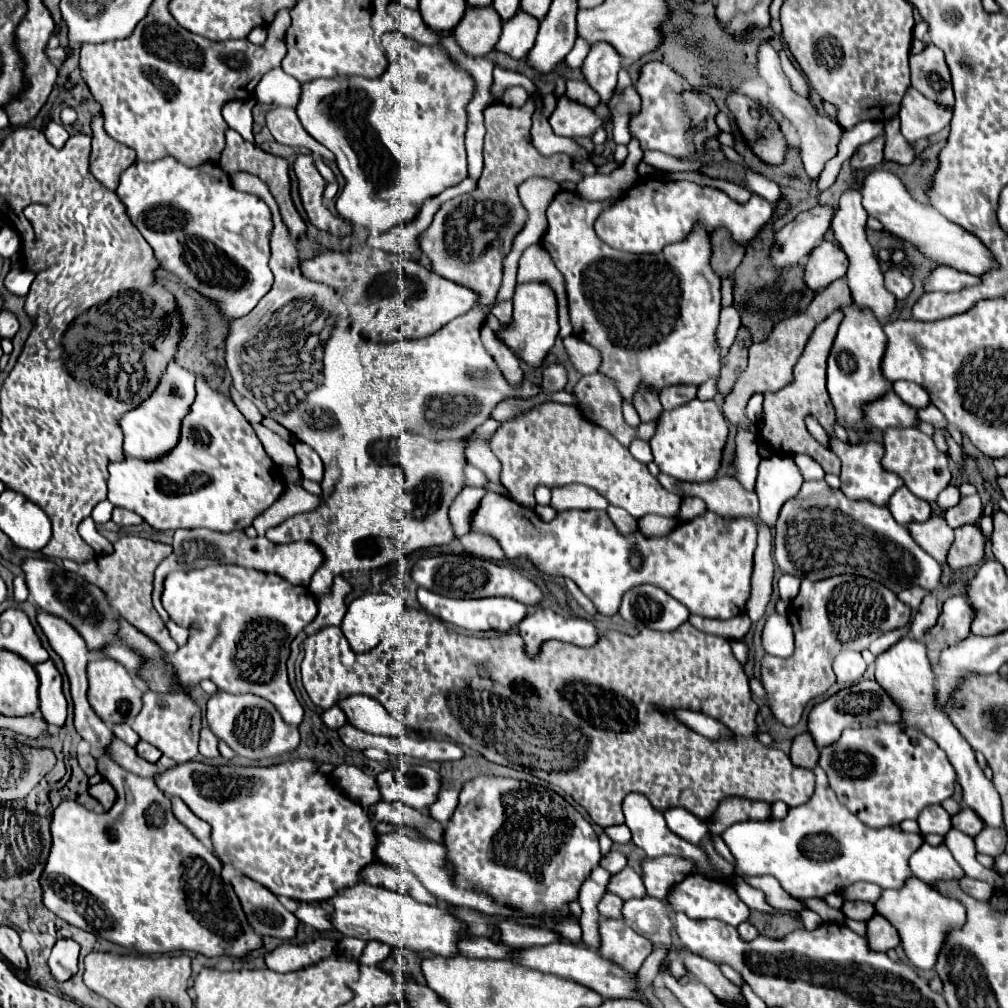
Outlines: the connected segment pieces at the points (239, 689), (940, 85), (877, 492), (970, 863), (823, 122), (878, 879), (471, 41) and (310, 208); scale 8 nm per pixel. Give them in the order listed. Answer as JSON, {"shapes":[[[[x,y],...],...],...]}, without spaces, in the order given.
{"shapes":[[[[208,565],[204,569],[174,571],[166,577],[162,605],[170,613],[174,623],[188,629],[188,643],[168,657],[176,665],[180,679],[188,685],[196,685],[202,679],[216,683],[220,691],[228,693],[254,693],[268,699],[282,719],[290,725],[300,725],[304,709],[298,703],[286,673],[286,661],[290,655],[290,643],[318,613],[316,597],[312,597],[308,587],[292,585],[280,575],[262,573],[256,569],[246,569],[240,565]]],[[[928,41],[928,49],[918,55],[910,55],[912,87],[924,93],[928,99],[942,105],[954,105],[950,69],[944,61],[944,53]]],[[[832,439],[830,441],[830,449],[842,459],[842,473],[840,473],[840,481],[842,481],[842,493],[848,499],[854,501],[870,501],[874,505],[886,507],[888,499],[892,497],[892,493],[896,489],[900,489],[904,485],[902,477],[896,473],[890,473],[882,467],[882,457],[884,457],[884,447],[880,443],[868,441],[868,443],[842,443],[840,439]]],[[[952,829],[946,835],[946,847],[952,851],[954,859],[958,861],[958,865],[964,869],[964,873],[968,877],[982,879],[982,881],[990,883],[994,889],[1006,889],[1004,879],[996,871],[986,869],[976,861],[976,845],[974,845],[972,837],[968,837],[966,833],[960,833],[958,829]]],[[[770,43],[758,47],[758,73],[768,83],[770,105],[794,125],[794,129],[796,129],[796,133],[800,137],[800,149],[802,149],[802,161],[804,161],[806,173],[812,179],[818,179],[818,175],[822,173],[826,161],[830,161],[838,153],[838,143],[840,143],[840,137],[842,137],[844,129],[840,129],[840,125],[832,117],[818,113],[814,109],[814,105],[810,103],[810,99],[800,97],[798,93],[792,91],[790,81],[788,81],[788,77],[782,71],[780,57],[778,57],[776,49]]],[[[816,767],[816,791],[812,799],[804,805],[790,807],[788,815],[780,821],[740,821],[736,825],[730,825],[722,839],[728,845],[730,853],[734,855],[734,873],[744,877],[760,877],[760,875],[772,875],[780,881],[780,885],[798,899],[810,899],[818,897],[822,899],[828,893],[840,893],[840,889],[856,883],[856,881],[870,881],[884,889],[898,889],[908,877],[912,877],[908,859],[910,855],[922,845],[922,835],[904,833],[900,827],[884,827],[884,829],[872,829],[866,827],[856,815],[852,815],[840,801],[836,801],[834,791],[828,787],[824,769]]],[[[468,7],[454,29],[454,37],[468,55],[488,55],[502,33],[502,21],[496,9]]],[[[298,155],[296,163],[294,163],[294,171],[298,175],[298,183],[300,183],[300,197],[304,203],[304,209],[308,213],[308,219],[312,225],[316,225],[322,231],[330,231],[338,237],[344,237],[350,233],[350,225],[346,221],[336,219],[324,205],[322,201],[322,193],[326,187],[324,177],[318,173],[316,165],[314,165],[314,157],[312,155]]]]}

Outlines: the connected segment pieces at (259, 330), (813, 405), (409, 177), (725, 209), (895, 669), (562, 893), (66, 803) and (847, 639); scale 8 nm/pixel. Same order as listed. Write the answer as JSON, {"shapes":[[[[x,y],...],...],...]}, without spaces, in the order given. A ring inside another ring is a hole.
{"shapes":[[[[252,177],[250,181],[232,181],[232,183],[238,189],[244,189],[262,197],[272,209],[272,217],[274,217],[270,269],[276,281],[272,289],[260,299],[260,303],[248,315],[228,321],[228,329],[224,337],[226,367],[232,375],[234,387],[238,389],[236,391],[234,387],[230,387],[230,395],[238,411],[250,423],[260,423],[262,415],[272,417],[280,425],[290,429],[290,433],[296,439],[308,443],[322,457],[324,465],[338,465],[338,449],[340,449],[338,429],[340,427],[372,427],[372,441],[398,437],[404,429],[412,429],[414,433],[430,437],[430,439],[462,439],[468,433],[472,433],[478,425],[482,425],[500,401],[508,397],[518,397],[518,399],[532,397],[532,385],[526,379],[518,387],[510,385],[504,379],[496,361],[484,349],[480,341],[480,329],[486,321],[486,315],[498,302],[512,299],[514,287],[516,287],[518,259],[522,251],[544,237],[546,227],[548,227],[546,209],[552,203],[554,195],[560,191],[560,185],[556,181],[532,177],[520,185],[518,191],[520,191],[520,199],[524,207],[528,209],[528,223],[514,239],[514,245],[512,245],[514,255],[508,253],[508,257],[504,259],[504,279],[494,303],[484,309],[480,307],[470,309],[466,315],[450,321],[448,325],[426,339],[398,339],[394,343],[376,343],[370,339],[360,339],[350,347],[348,347],[350,321],[344,319],[344,323],[338,327],[332,313],[332,309],[336,309],[336,305],[340,303],[340,295],[328,285],[320,285],[318,281],[308,281],[302,277],[302,261],[306,257],[302,255],[300,239],[288,233],[288,227],[284,225],[278,205],[272,193],[268,191],[268,185]],[[344,415],[358,415],[358,425],[350,425],[350,421],[344,419]]],[[[834,311],[814,329],[802,357],[798,359],[798,363],[794,367],[794,383],[786,385],[784,389],[780,389],[776,393],[766,393],[764,395],[764,415],[758,423],[762,443],[772,447],[774,451],[782,451],[782,453],[790,453],[790,455],[808,453],[810,457],[814,457],[824,467],[826,473],[834,473],[834,475],[840,473],[840,459],[830,449],[822,447],[808,433],[808,429],[804,425],[804,419],[808,415],[812,415],[820,425],[826,425],[826,427],[834,429],[834,423],[836,423],[836,421],[832,421],[834,407],[832,407],[832,401],[830,401],[828,391],[826,391],[826,359],[828,359],[828,353],[832,349],[832,341],[836,337],[842,315],[844,315],[842,311]]],[[[388,31],[382,35],[382,47],[390,63],[382,77],[310,81],[300,87],[296,115],[304,129],[336,155],[338,169],[346,179],[346,187],[336,199],[340,215],[356,225],[386,233],[394,225],[414,219],[426,199],[460,183],[468,175],[464,149],[466,105],[474,97],[476,83],[466,69],[452,61],[442,45],[420,45],[402,33]]],[[[646,179],[644,183],[636,183],[630,187],[630,191],[626,191],[626,195],[620,197],[620,201],[606,209],[598,221],[596,221],[596,233],[598,237],[608,243],[610,247],[614,249],[620,249],[620,251],[628,251],[628,253],[660,253],[662,247],[670,245],[670,243],[676,243],[676,241],[682,241],[690,231],[692,231],[692,225],[696,221],[704,223],[706,229],[712,233],[716,227],[726,227],[732,237],[738,241],[738,243],[744,243],[748,245],[748,241],[760,231],[760,227],[772,217],[772,205],[752,193],[750,201],[746,205],[738,205],[736,201],[732,201],[724,191],[718,191],[714,187],[700,187],[696,183],[690,183],[690,181],[670,181],[670,183],[662,183],[660,179]]],[[[908,637],[904,641],[892,645],[888,651],[878,655],[878,659],[876,659],[876,681],[892,697],[892,701],[898,703],[902,723],[908,723],[908,725],[920,729],[922,733],[932,737],[940,745],[940,749],[946,751],[948,761],[956,769],[958,783],[960,783],[962,795],[964,795],[964,805],[974,809],[986,825],[1000,827],[1004,823],[1002,821],[1000,795],[996,793],[992,781],[986,779],[984,771],[980,769],[968,741],[960,735],[960,731],[954,727],[954,723],[942,711],[942,707],[936,705],[936,689],[934,689],[936,677],[932,673],[930,661],[926,657],[926,647],[920,641],[914,641],[914,639],[908,639]]],[[[478,775],[462,785],[458,807],[444,829],[444,847],[458,887],[484,891],[496,903],[526,915],[576,901],[580,885],[602,859],[592,825],[562,795],[496,775]]],[[[38,609],[36,619],[44,635],[48,637],[52,649],[64,661],[74,699],[76,731],[82,735],[82,739],[86,739],[92,745],[92,755],[100,759],[104,779],[110,781],[118,791],[116,803],[112,805],[110,811],[104,813],[88,811],[86,807],[78,805],[68,797],[64,797],[62,803],[54,809],[52,849],[44,865],[44,875],[40,875],[44,905],[64,921],[72,923],[74,927],[80,927],[88,933],[96,933],[98,937],[122,945],[140,955],[194,951],[206,957],[220,957],[224,953],[232,957],[242,957],[248,951],[258,949],[262,945],[262,939],[250,929],[232,885],[222,881],[220,859],[210,849],[206,849],[180,821],[176,821],[170,799],[164,793],[160,793],[152,779],[136,777],[134,773],[120,769],[120,765],[116,765],[108,757],[106,745],[110,745],[112,741],[112,731],[100,717],[96,717],[86,697],[88,649],[80,633],[76,633],[76,629],[72,629],[72,625],[68,625],[68,621],[64,621],[62,617],[52,617],[52,613],[44,613],[42,609]]],[[[836,575],[822,581],[802,579],[798,599],[790,603],[790,619],[796,635],[796,651],[788,659],[762,659],[762,685],[768,691],[768,701],[774,717],[794,727],[804,713],[810,699],[826,693],[836,682],[832,663],[842,649],[868,649],[868,645],[882,633],[908,625],[912,609],[904,605],[884,585],[860,575]]]]}

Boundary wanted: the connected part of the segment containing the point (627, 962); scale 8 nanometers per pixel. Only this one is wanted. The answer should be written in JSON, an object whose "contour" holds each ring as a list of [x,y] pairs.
{"contour":[[[600,919],[598,925],[600,925],[598,953],[616,965],[622,965],[624,971],[636,973],[652,951],[650,941],[644,935],[626,933],[626,923],[622,919],[618,919],[618,921]]]}

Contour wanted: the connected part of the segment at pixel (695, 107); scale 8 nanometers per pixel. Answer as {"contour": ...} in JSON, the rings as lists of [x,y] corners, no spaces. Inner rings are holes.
{"contour":[[[650,61],[642,67],[636,91],[642,97],[642,111],[630,121],[630,135],[640,141],[642,149],[658,149],[672,157],[686,157],[694,151],[702,151],[706,137],[716,137],[718,127],[714,123],[716,105],[706,93],[694,93],[690,85],[676,75],[668,65]]]}

